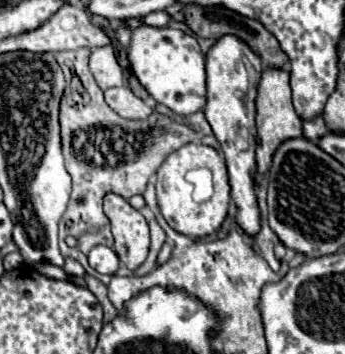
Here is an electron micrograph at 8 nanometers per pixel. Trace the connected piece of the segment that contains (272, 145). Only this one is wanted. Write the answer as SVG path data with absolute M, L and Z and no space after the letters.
M279 69L263 71L259 89L257 89L257 173L263 175L271 167L271 159L277 147L283 141L299 139L301 133L301 117L295 113L291 105L291 87L289 87L289 73Z

